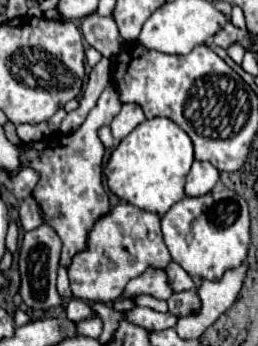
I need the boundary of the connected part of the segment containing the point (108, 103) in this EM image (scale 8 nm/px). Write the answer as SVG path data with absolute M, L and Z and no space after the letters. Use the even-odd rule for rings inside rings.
M114 84L100 94L96 106L88 112L84 124L74 134L52 134L46 140L22 146L22 164L40 172L40 180L32 192L40 204L46 224L50 224L62 238L62 258L60 264L68 268L72 258L88 248L88 234L94 224L110 212L110 200L102 186L102 158L104 146L98 140L98 128L110 124L120 112L122 102L116 96Z

